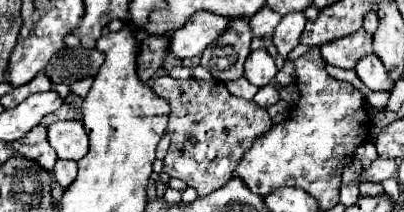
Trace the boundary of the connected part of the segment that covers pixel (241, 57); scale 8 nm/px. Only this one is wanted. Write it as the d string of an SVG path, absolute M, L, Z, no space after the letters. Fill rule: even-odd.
M237 17L235 21L239 21L239 37L217 41L215 45L209 45L201 55L201 67L205 67L213 79L225 83L243 77L243 63L251 51L249 21L245 17Z

